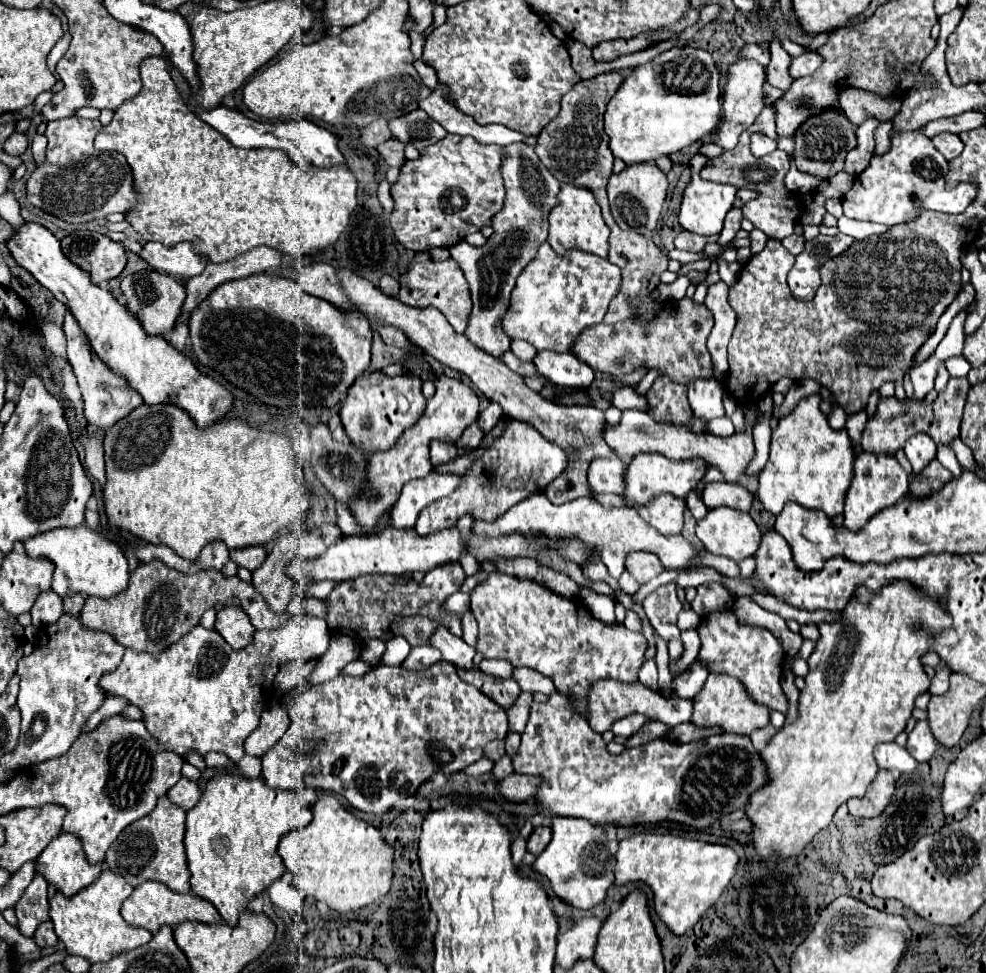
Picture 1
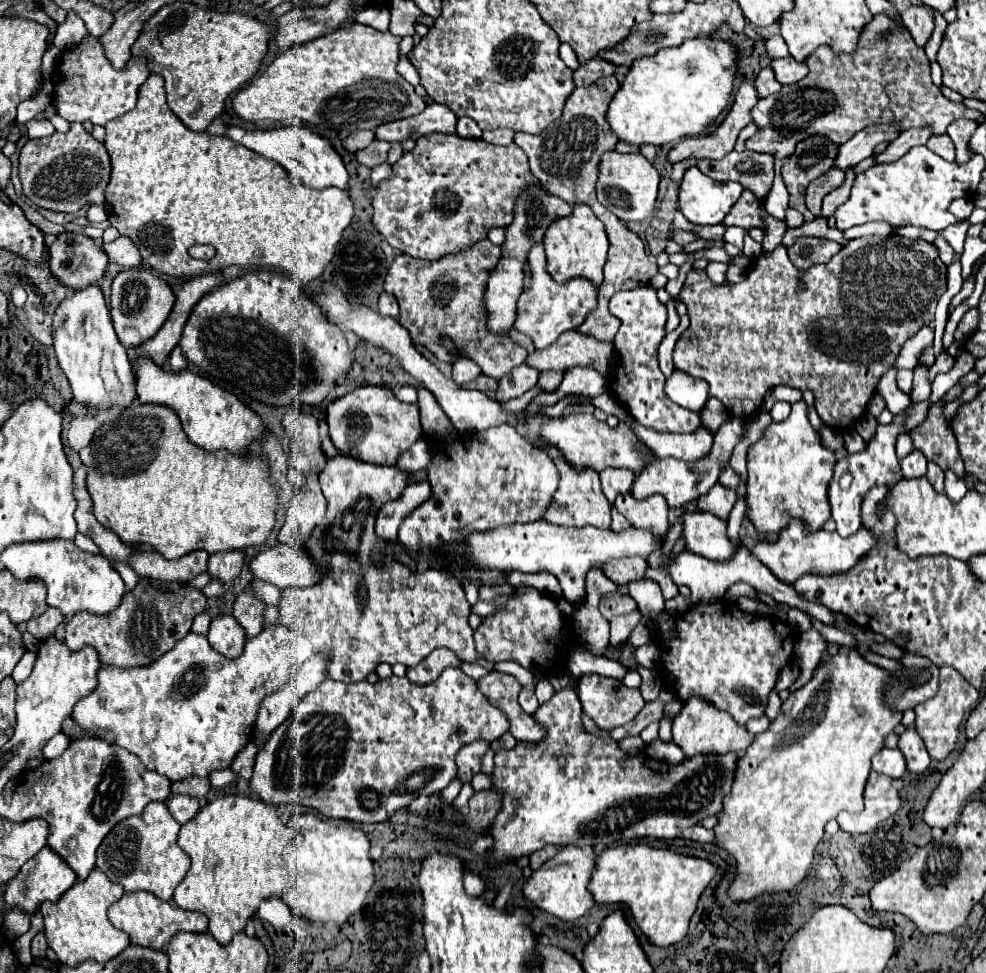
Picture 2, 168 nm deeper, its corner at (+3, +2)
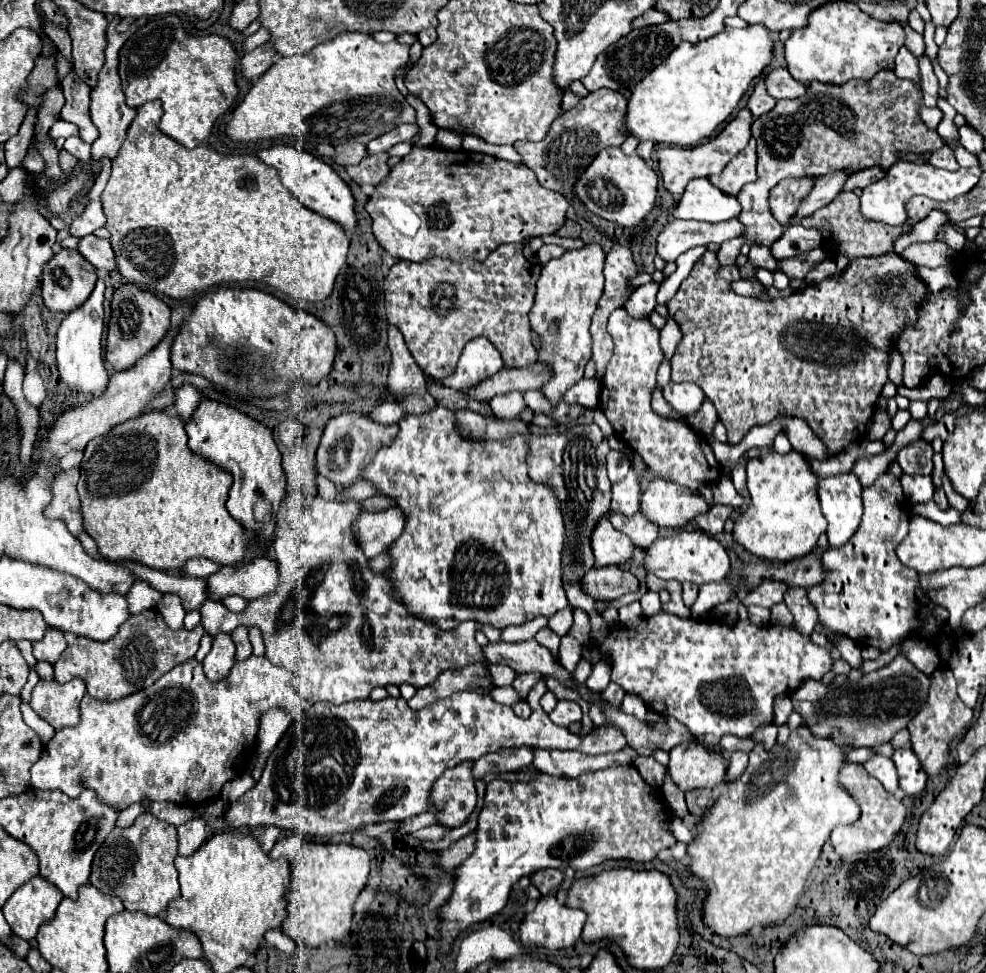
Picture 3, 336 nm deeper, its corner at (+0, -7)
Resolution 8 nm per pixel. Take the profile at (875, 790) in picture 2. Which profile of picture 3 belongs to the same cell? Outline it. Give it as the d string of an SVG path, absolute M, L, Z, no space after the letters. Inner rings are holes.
M848 764L842 768L840 772L840 782L852 792L852 796L858 800L860 804L860 820L850 824L850 826L836 826L830 834L830 840L836 848L836 852L840 856L850 856L856 852L870 852L870 850L880 850L884 846L888 846L896 832L900 830L900 826L904 824L906 818L906 806L890 792L884 790L884 786L874 778L868 776L868 772L864 772L862 764Z

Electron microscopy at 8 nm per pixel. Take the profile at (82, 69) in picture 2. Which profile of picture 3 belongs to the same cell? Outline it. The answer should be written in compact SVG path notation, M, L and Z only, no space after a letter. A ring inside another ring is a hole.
M80 134L66 138L64 148L66 148L74 158L78 158L78 160L82 160L82 162L90 158L90 144L86 144L86 142L80 138Z

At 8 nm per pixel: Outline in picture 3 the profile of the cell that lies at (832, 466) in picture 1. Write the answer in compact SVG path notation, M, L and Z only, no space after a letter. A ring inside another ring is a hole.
M772 450L766 456L748 460L746 474L752 500L748 510L734 524L734 540L748 552L770 560L792 560L810 554L818 536L826 532L826 520L816 496L820 478L808 458L798 450L790 450L788 454Z

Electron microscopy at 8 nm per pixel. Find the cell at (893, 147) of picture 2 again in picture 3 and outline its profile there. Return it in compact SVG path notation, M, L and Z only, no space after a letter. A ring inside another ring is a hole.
M864 168L864 170L860 170L860 172L854 172L854 174L848 178L844 190L866 188L868 184L872 184L872 182L884 178L884 176L886 176L886 170L884 170L884 168Z

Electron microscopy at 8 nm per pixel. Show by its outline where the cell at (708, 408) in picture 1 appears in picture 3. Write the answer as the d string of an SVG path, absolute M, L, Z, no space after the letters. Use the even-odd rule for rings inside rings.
M670 382L662 388L662 394L664 394L666 402L682 416L698 412L706 398L704 390L692 382L682 382L682 384Z

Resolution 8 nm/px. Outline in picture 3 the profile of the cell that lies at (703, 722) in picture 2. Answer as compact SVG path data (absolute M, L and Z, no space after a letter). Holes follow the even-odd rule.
M692 738L692 744L678 744L672 748L668 770L682 792L692 788L714 788L724 782L728 754L722 750L710 752L696 738Z

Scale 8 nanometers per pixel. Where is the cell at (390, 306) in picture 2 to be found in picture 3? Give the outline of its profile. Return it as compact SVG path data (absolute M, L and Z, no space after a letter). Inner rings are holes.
M392 324L388 328L388 348L392 352L388 386L390 392L396 394L400 408L408 414L424 414L436 408L436 400L426 390L426 380L420 366L408 352L398 328Z

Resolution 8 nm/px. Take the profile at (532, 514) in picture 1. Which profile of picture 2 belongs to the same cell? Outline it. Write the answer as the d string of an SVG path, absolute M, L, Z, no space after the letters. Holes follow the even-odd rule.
M743 545L739 547L737 555L731 557L727 563L709 563L709 559L701 559L699 555L689 555L689 551L681 551L681 555L679 555L675 561L669 561L669 559L667 559L667 563L661 565L661 547L659 547L647 561L649 561L649 565L651 565L653 569L661 569L661 567L667 569L677 585L687 585L687 587L691 589L691 603L695 603L695 605L721 601L729 585L733 585L733 583L737 583L737 581L745 581L745 583L749 583L751 587L755 587L755 589L759 589L759 591L771 595L777 603L783 603L783 605L801 609L803 613L811 615L813 619L821 621L823 625L835 627L835 613L833 613L833 611L829 611L829 609L827 609L825 605L821 605L821 603L807 601L807 599L801 597L791 585L781 583L779 579L773 579L773 575L769 575L769 569L767 569L747 547L743 547Z

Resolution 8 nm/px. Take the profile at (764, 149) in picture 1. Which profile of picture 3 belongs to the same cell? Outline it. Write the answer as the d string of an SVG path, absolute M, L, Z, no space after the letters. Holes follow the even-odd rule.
M894 70L878 72L872 80L850 80L848 84L836 86L836 84L820 84L812 82L806 90L806 96L796 100L780 100L774 110L766 112L764 116L758 116L752 124L752 136L758 142L758 180L752 184L746 184L740 194L736 196L742 212L738 220L744 224L744 236L748 242L772 246L784 232L784 228L778 224L778 220L772 216L768 208L768 192L770 188L780 182L782 178L800 178L800 176L824 176L828 172L846 168L850 172L870 168L870 166L882 166L890 168L900 152L934 152L936 148L942 148L946 142L936 132L930 130L924 120L920 118L920 106L924 106L924 96L920 92L918 82L898 78Z

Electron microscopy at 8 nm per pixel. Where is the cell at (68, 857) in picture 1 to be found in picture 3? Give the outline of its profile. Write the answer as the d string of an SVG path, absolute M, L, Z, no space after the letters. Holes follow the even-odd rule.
M40 874L22 884L4 904L2 912L12 932L24 940L32 940L38 928L50 920L64 896L48 884L48 880L40 880Z

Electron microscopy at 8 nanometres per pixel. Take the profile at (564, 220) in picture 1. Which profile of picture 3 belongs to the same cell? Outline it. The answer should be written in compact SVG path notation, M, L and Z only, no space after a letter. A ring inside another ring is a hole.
M584 244L578 250L566 250L560 258L550 260L546 266L542 266L540 278L538 278L538 290L536 300L530 310L530 324L532 330L536 330L542 338L542 348L538 350L538 360L552 364L554 376L548 384L544 384L542 392L546 398L550 398L554 404L560 400L560 396L576 384L582 374L584 366L590 360L590 320L596 310L596 304L604 292L604 250L600 244ZM552 320L558 320L558 334L548 334L548 324Z

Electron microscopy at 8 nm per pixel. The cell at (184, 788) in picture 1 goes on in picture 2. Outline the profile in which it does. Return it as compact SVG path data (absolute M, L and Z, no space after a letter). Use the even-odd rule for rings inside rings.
M171 795L167 801L167 807L169 807L173 819L181 825L191 821L197 815L197 811L201 809L199 801L193 797L187 797L187 795Z

